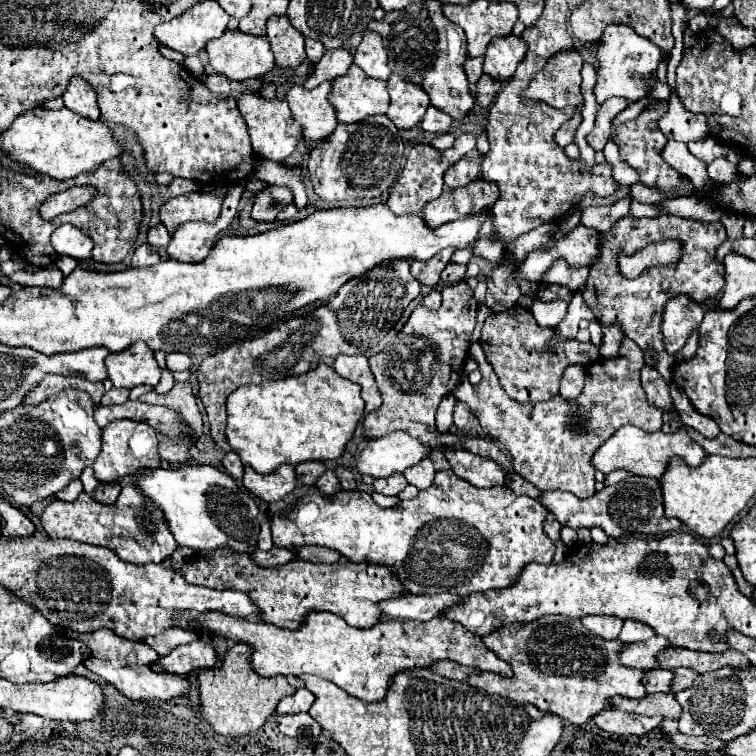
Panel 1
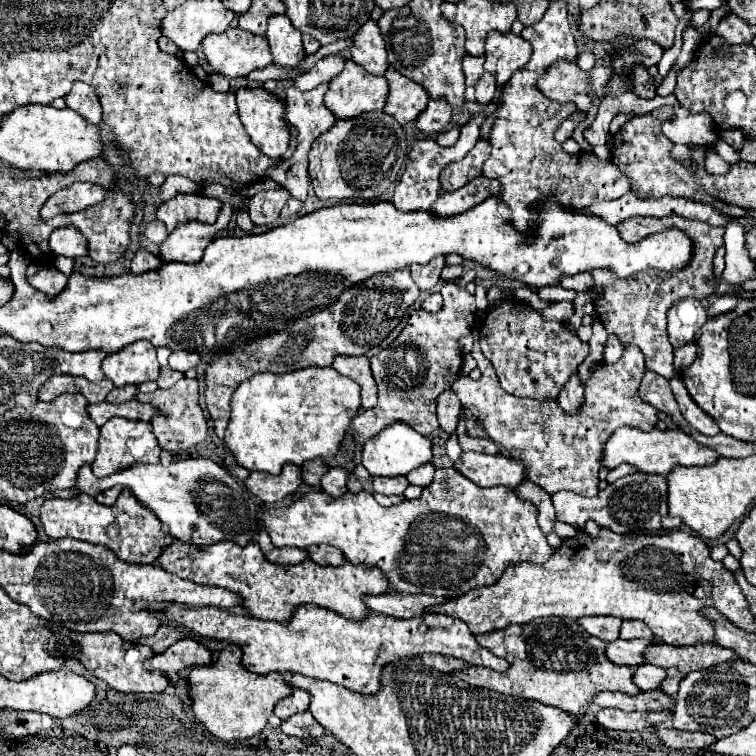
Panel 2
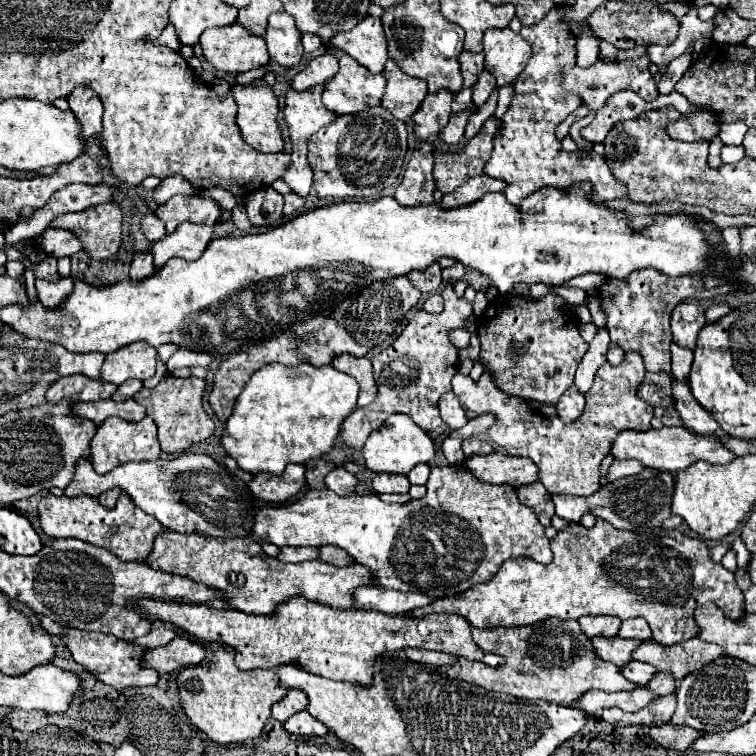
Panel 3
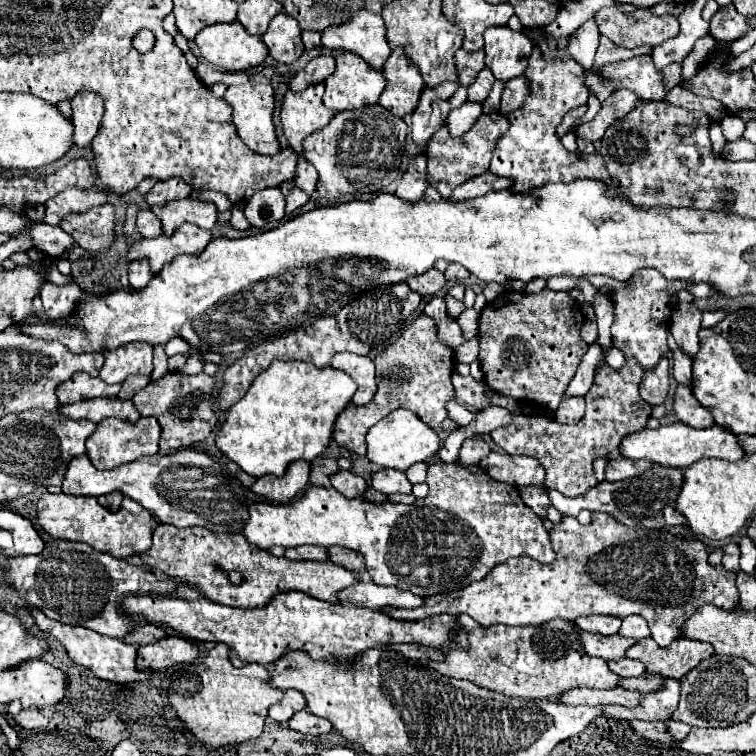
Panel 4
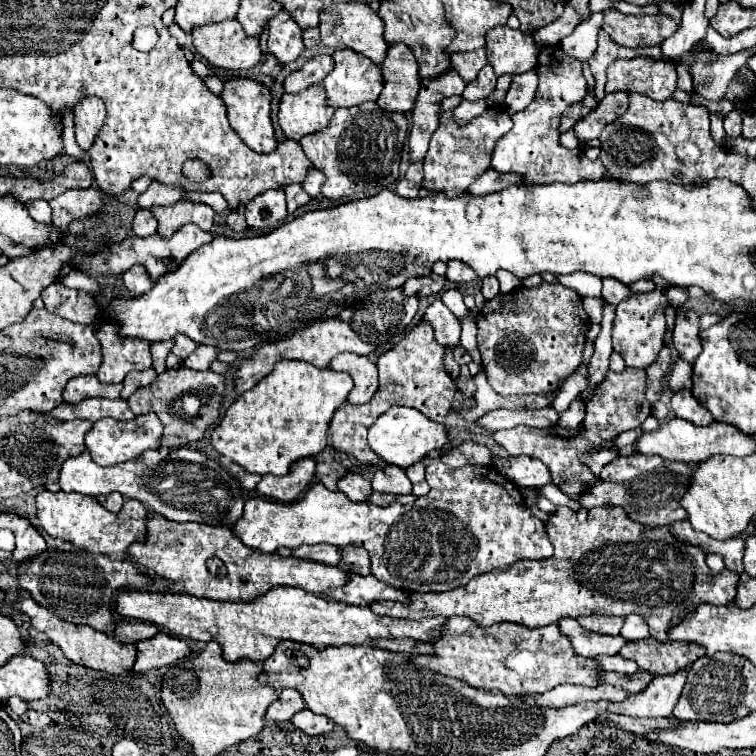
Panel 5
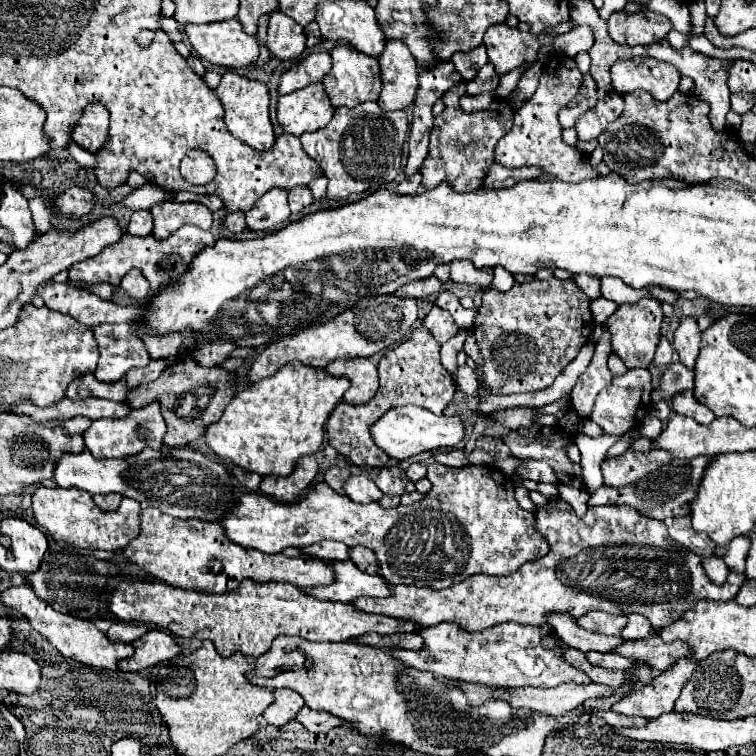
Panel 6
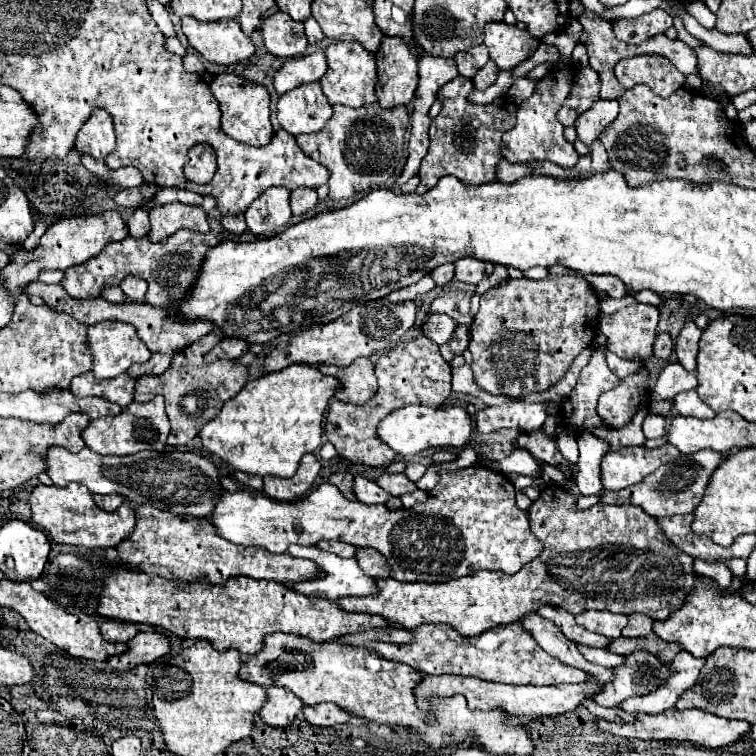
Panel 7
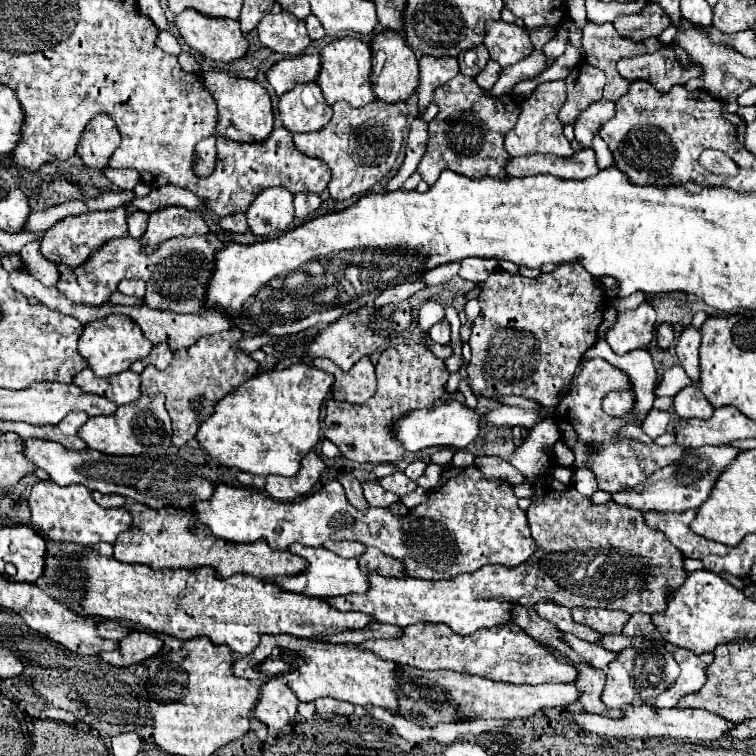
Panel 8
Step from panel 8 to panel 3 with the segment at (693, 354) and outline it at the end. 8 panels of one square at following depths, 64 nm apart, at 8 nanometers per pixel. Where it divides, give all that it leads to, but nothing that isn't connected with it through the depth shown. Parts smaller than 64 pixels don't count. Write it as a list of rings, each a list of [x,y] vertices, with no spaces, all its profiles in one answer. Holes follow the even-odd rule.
[[[692,298],[682,300],[672,312],[672,322],[670,322],[672,340],[682,348],[694,350],[698,332],[702,330],[704,324],[706,324],[704,308]]]

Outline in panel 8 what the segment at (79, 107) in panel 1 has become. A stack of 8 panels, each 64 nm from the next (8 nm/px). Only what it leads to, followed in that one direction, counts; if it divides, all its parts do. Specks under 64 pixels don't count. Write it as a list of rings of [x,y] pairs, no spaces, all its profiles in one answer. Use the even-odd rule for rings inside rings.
[[[96,116],[80,138],[78,156],[88,168],[102,172],[104,168],[108,168],[108,160],[118,144],[120,134],[116,124],[108,116]]]

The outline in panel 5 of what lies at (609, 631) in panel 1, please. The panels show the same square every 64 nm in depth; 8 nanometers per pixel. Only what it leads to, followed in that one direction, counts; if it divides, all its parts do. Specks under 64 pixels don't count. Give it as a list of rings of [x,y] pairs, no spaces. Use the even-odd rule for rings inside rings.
[[[590,614],[578,620],[578,624],[590,632],[598,632],[598,634],[610,634],[610,636],[618,636],[620,628],[624,624],[624,618],[620,616],[600,616],[600,614]]]

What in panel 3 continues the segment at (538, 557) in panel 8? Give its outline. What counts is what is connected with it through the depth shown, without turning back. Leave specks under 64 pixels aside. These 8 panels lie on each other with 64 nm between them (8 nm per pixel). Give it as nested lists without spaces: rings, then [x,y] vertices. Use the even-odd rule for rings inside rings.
[[[596,518],[594,528],[584,528],[582,524],[568,522],[566,528],[558,530],[552,540],[554,560],[550,564],[538,564],[528,558],[506,560],[492,580],[474,584],[466,592],[456,596],[438,598],[424,608],[416,608],[408,612],[410,618],[422,618],[426,614],[458,614],[464,616],[476,628],[494,628],[494,626],[528,626],[546,618],[562,618],[562,620],[578,620],[586,614],[606,614],[618,616],[622,620],[642,616],[650,628],[652,638],[658,644],[670,646],[676,642],[684,642],[696,636],[696,624],[692,624],[694,610],[700,604],[714,602],[728,618],[740,618],[744,614],[744,596],[736,586],[734,574],[726,570],[722,564],[712,562],[708,546],[698,540],[680,534],[678,530],[658,530],[658,532],[628,532],[618,530],[602,518]]]

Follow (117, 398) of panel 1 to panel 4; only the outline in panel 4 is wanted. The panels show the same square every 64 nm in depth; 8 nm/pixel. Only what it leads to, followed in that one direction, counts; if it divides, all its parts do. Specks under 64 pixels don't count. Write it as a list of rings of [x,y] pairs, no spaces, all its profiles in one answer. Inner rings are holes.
[[[132,374],[124,380],[122,390],[120,390],[120,400],[130,400],[138,390],[146,388],[150,384],[150,376],[142,376],[142,374]]]

